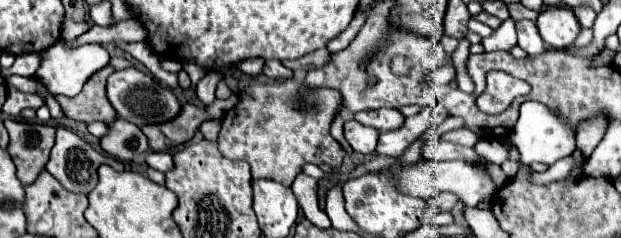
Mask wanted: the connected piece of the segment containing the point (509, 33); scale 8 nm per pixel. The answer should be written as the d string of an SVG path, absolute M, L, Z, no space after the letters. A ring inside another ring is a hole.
M509 17L507 20L503 21L501 26L499 26L491 36L482 39L481 44L485 52L497 50L509 52L509 50L517 44L515 20Z

